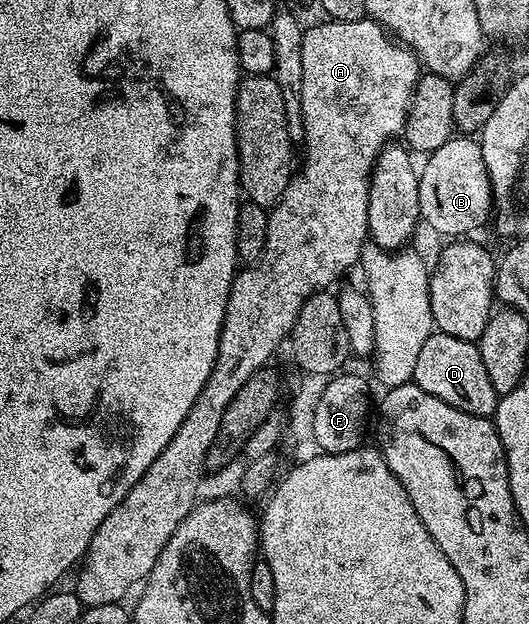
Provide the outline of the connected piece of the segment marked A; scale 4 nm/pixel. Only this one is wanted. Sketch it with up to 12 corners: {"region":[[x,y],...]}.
{"region":[[366,17],[302,37],[305,164],[238,270],[167,449],[75,594],[121,603],[198,502],[235,393],[360,264],[423,67]]}

